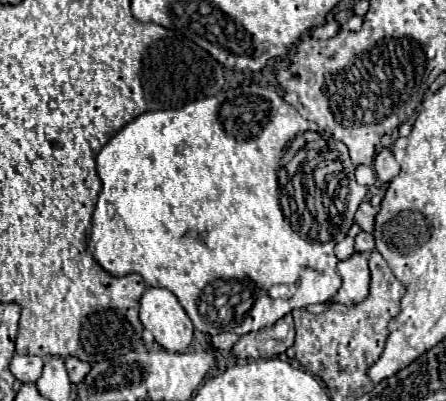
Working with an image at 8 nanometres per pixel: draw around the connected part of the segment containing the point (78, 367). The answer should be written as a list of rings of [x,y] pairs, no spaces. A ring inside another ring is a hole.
[[[67,357],[65,365],[67,365],[69,379],[71,379],[75,385],[77,385],[77,383],[81,383],[81,381],[85,379],[85,375],[91,371],[91,365],[89,365],[89,363],[85,363],[85,361],[79,361],[77,357]]]

